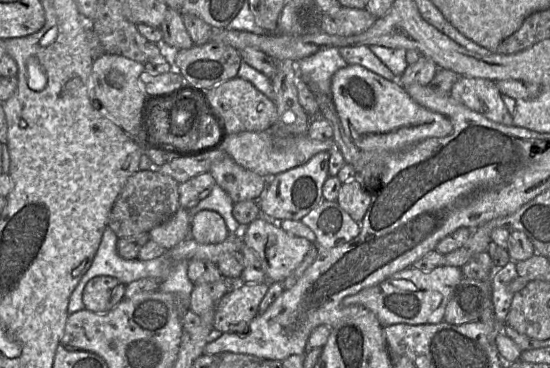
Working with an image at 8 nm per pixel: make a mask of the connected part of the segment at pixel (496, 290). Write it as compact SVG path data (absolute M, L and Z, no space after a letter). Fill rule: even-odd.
M511 260L502 268L494 268L489 280L495 318L501 326L507 325L506 318L513 298L510 284L518 277L516 263Z

